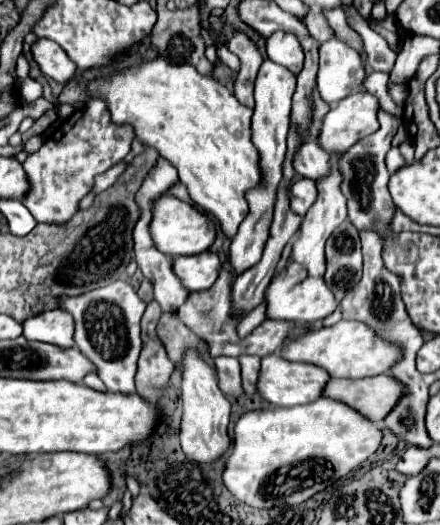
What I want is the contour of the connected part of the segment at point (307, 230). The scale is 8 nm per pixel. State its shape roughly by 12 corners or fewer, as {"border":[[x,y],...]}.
{"border":[[332,174],[316,182],[292,254],[266,290],[266,318],[310,324],[338,308],[324,244],[346,220]]}

